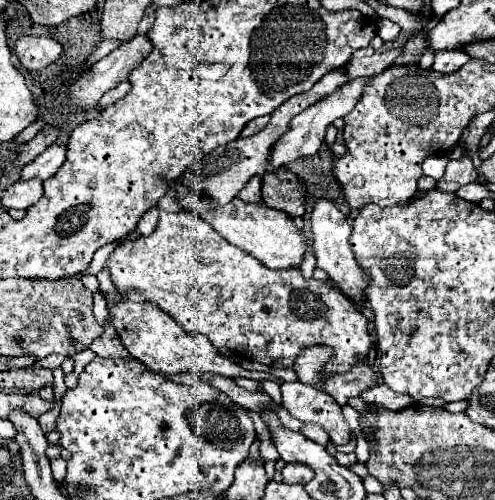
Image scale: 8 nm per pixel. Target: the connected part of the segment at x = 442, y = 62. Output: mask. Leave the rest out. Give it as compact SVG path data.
M444 50L444 54L436 54L432 70L440 72L440 74L452 74L456 70L460 70L460 66L464 66L470 60L470 56L462 50Z

